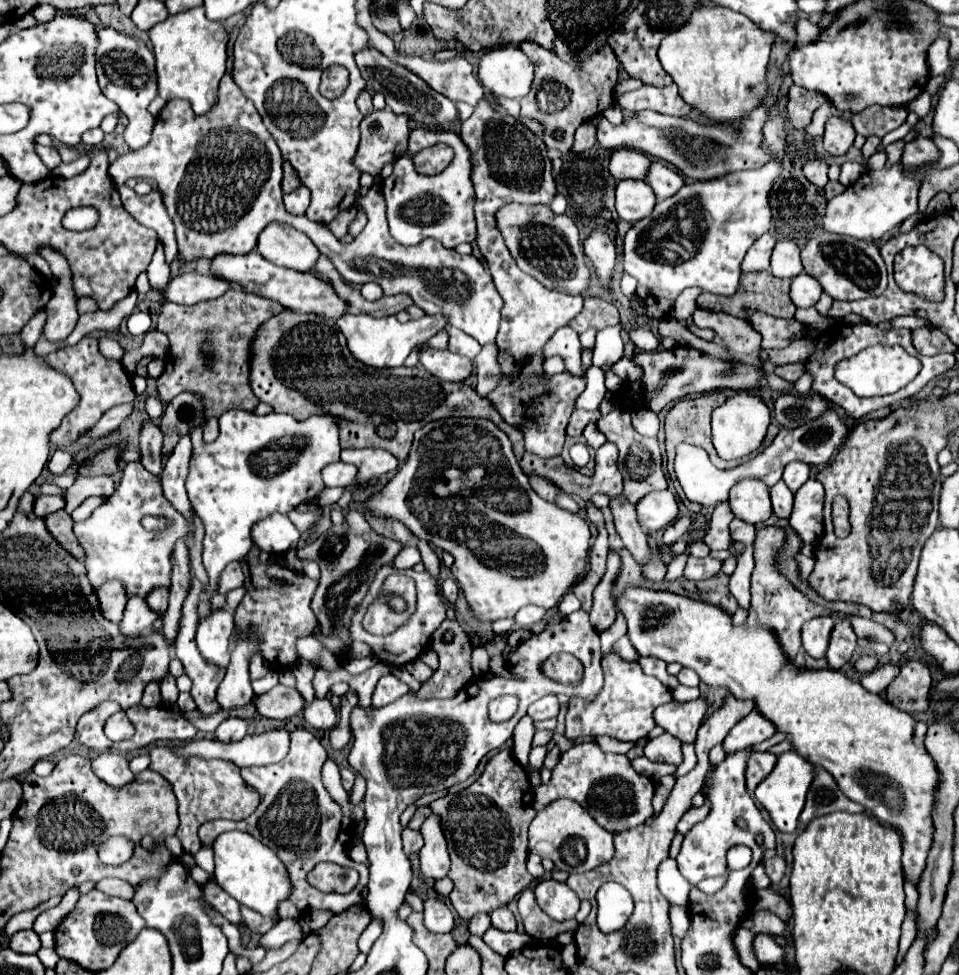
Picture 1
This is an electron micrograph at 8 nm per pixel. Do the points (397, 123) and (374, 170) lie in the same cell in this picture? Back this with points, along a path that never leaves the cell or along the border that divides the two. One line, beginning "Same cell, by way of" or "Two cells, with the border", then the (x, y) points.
Same cell, by way of (384, 148), (374, 156)

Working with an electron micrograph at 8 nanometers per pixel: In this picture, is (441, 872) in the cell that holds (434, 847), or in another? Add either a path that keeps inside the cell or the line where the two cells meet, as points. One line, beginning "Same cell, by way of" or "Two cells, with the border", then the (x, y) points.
Same cell, by way of (434, 861)

